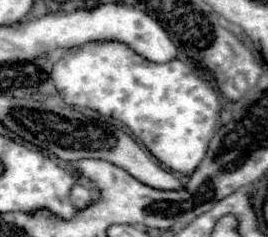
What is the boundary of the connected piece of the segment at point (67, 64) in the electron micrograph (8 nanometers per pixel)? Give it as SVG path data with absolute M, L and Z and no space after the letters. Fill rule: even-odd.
M105 41L103 45L85 45L83 49L71 49L65 53L51 71L51 79L63 97L63 101L71 107L87 107L95 109L105 117L113 117L127 125L131 133L143 141L143 145L171 171L191 175L197 165L203 161L207 153L207 145L215 133L217 117L219 117L219 99L213 87L195 75L185 63L173 59L169 63L157 65L139 57L133 49L117 41Z

